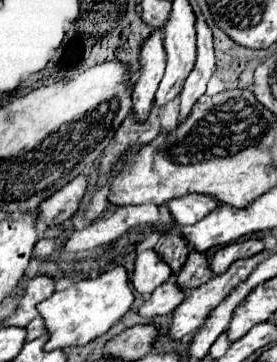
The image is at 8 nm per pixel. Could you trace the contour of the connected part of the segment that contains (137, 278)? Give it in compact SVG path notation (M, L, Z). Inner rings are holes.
M143 250L141 254L137 252L135 270L131 274L131 284L135 292L149 296L157 286L161 286L167 280L169 268L165 268L165 262L153 250Z

